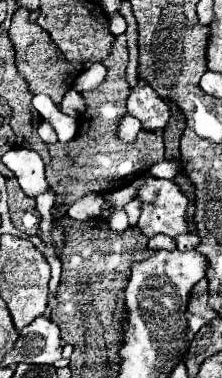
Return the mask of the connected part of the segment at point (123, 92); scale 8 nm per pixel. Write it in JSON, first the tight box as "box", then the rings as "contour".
{"box":[47,34,163,208],"contour":[[[125,34],[115,36],[115,42],[111,46],[109,56],[101,62],[107,68],[107,76],[101,82],[99,88],[81,92],[85,98],[87,110],[79,116],[79,132],[69,144],[49,144],[51,162],[47,168],[47,182],[49,188],[55,192],[55,204],[69,208],[79,198],[83,198],[89,192],[107,194],[121,186],[127,186],[133,182],[133,178],[139,178],[145,170],[149,170],[153,164],[163,160],[163,138],[155,132],[141,130],[137,134],[137,140],[127,144],[117,138],[117,128],[121,118],[127,114],[125,102],[129,96],[129,86],[125,82],[125,66],[127,66],[127,42]]]}

